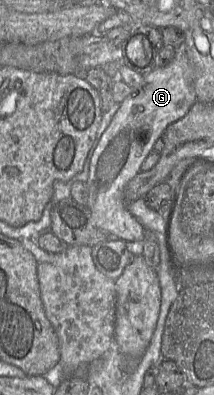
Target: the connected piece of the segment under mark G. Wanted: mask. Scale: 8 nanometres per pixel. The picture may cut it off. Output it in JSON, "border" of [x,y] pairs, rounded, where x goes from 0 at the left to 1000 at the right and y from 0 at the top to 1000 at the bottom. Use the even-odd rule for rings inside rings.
{"border":[[[822,127],[808,152],[771,170],[668,190],[673,205],[593,243],[449,370],[402,458],[407,524],[444,570],[523,603],[617,620],[654,618],[678,580],[598,534],[575,509],[584,468],[654,435],[664,410],[715,380],[729,354],[780,319],[860,296],[921,258],[902,218],[902,180],[855,127]]]}

